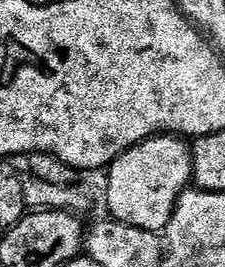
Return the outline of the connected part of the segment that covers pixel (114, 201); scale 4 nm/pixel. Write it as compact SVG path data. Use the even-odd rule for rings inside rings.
M157 135L128 149L107 170L108 209L115 220L130 227L142 227L151 233L163 234L176 211L180 196L192 181L192 146L179 135Z

